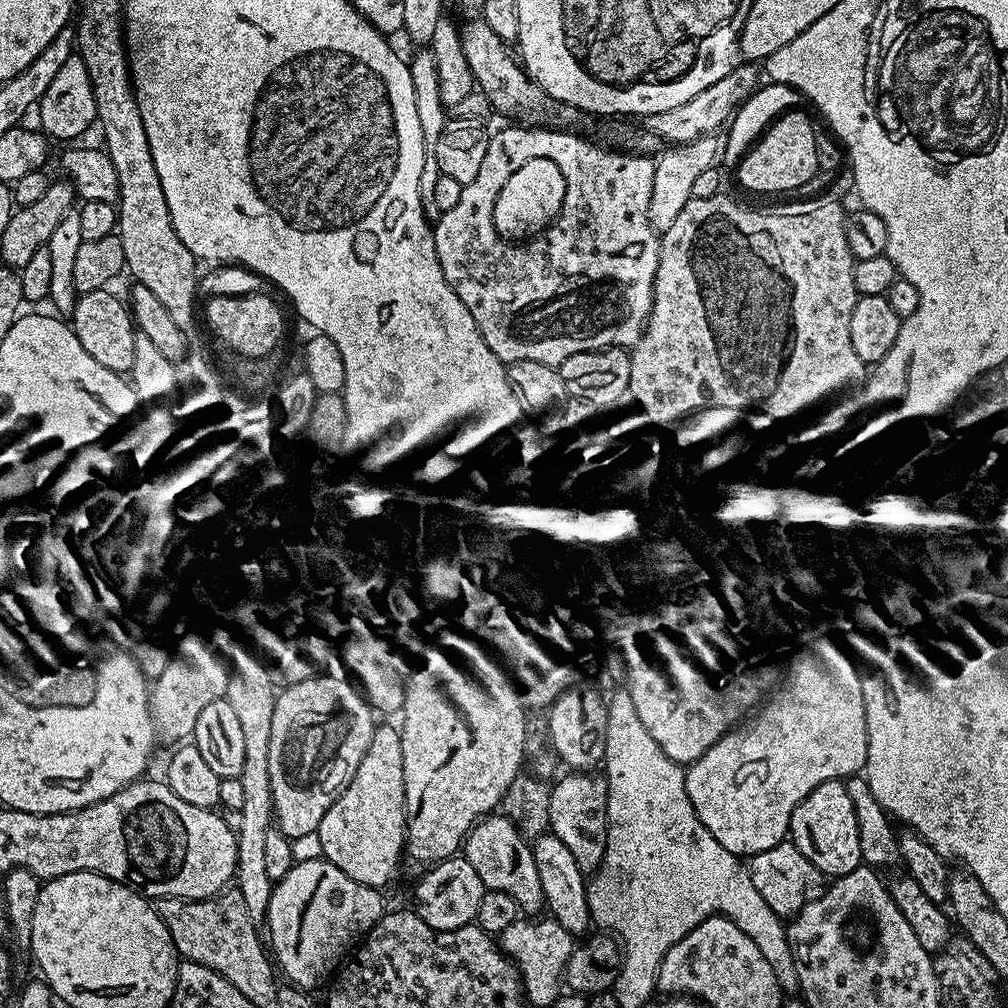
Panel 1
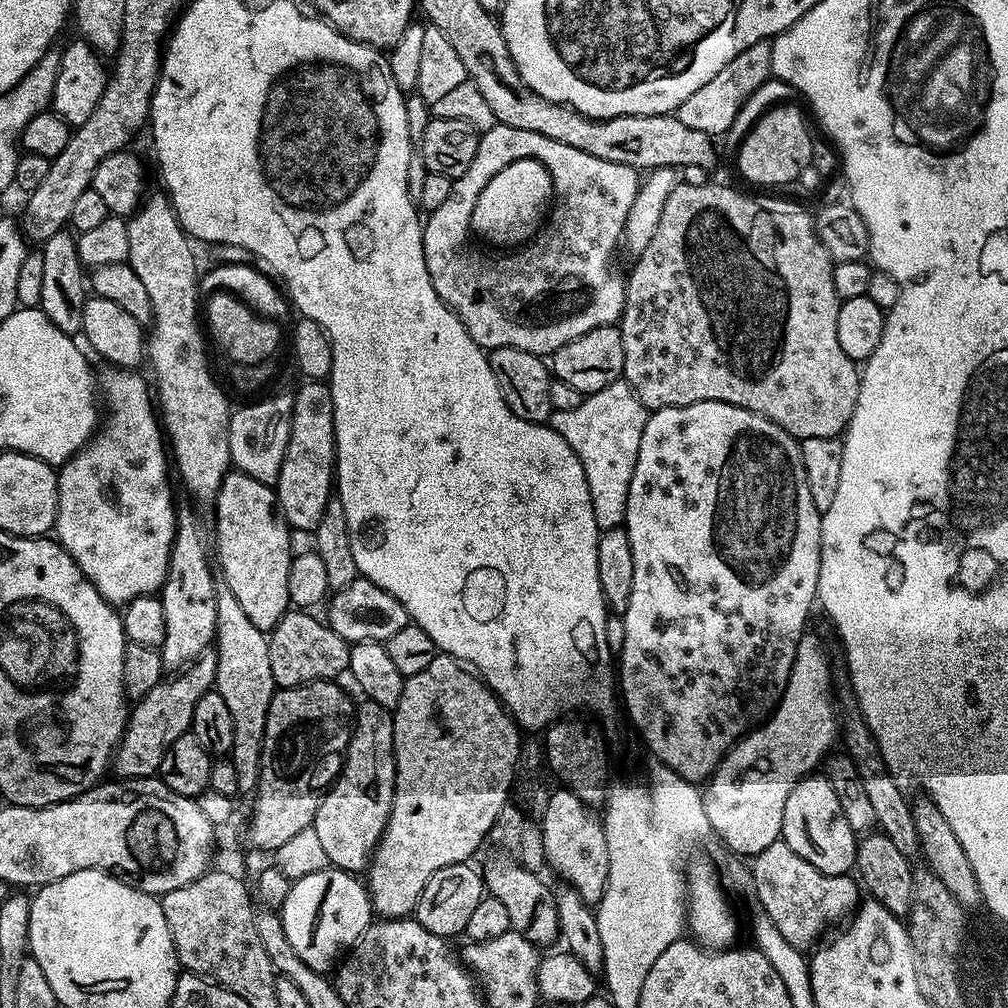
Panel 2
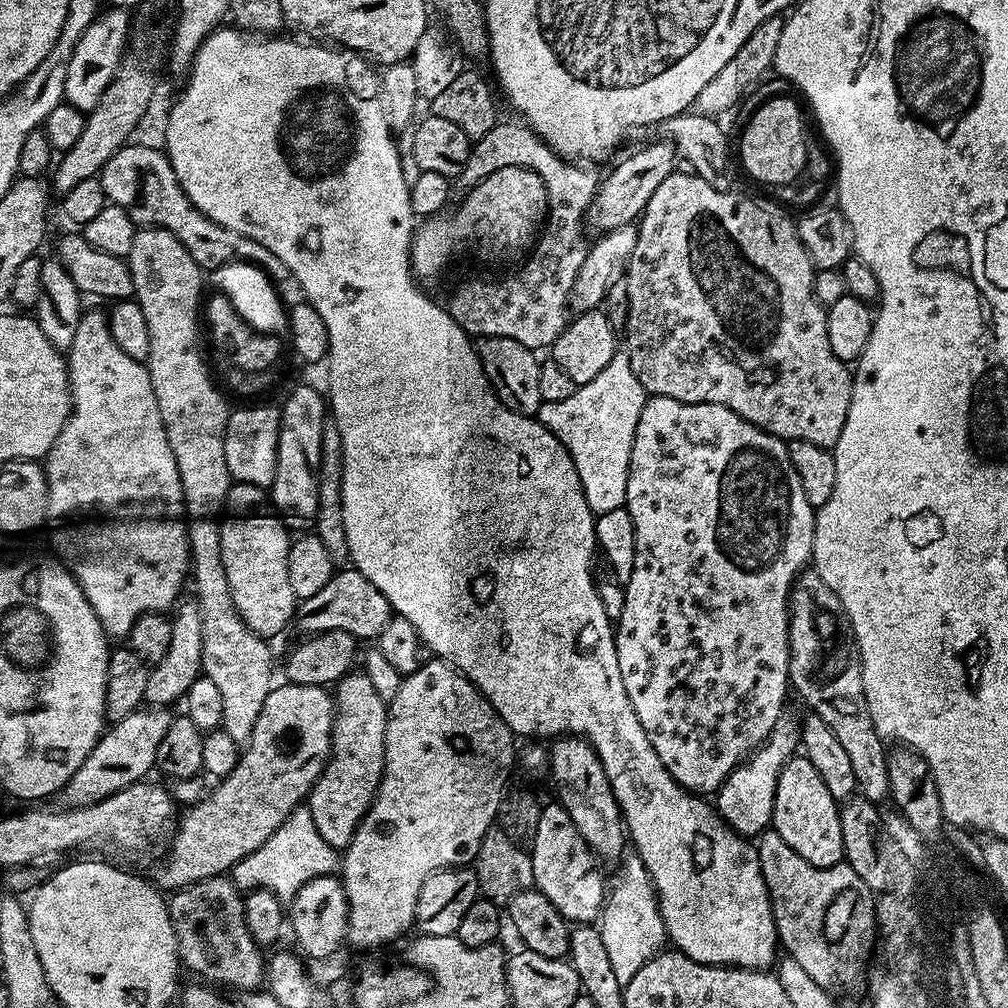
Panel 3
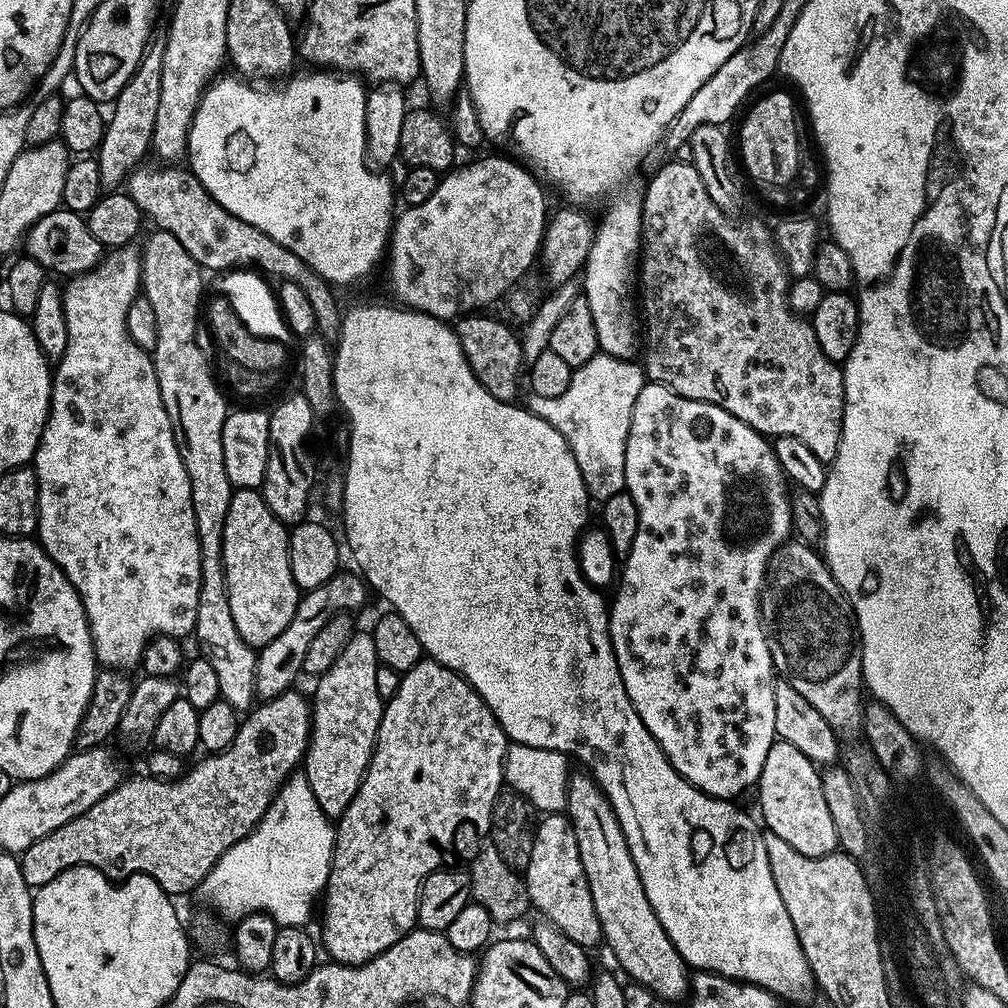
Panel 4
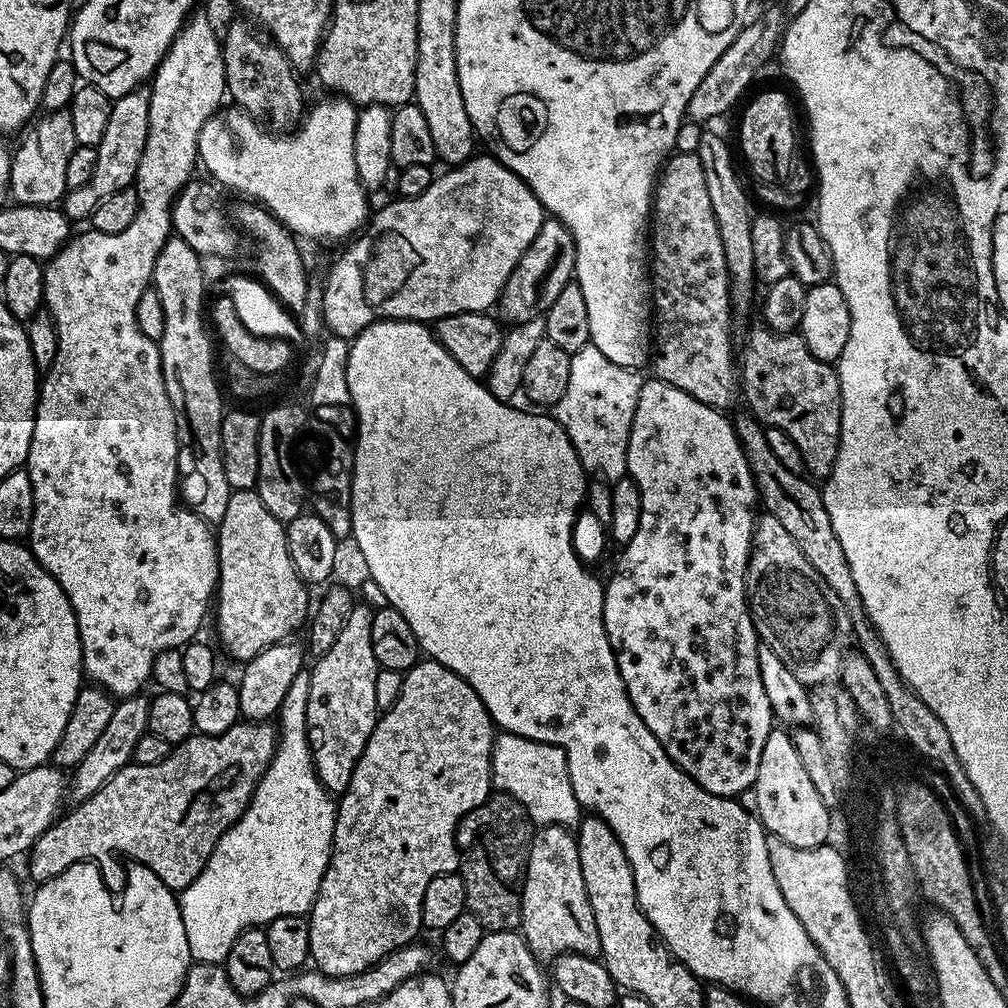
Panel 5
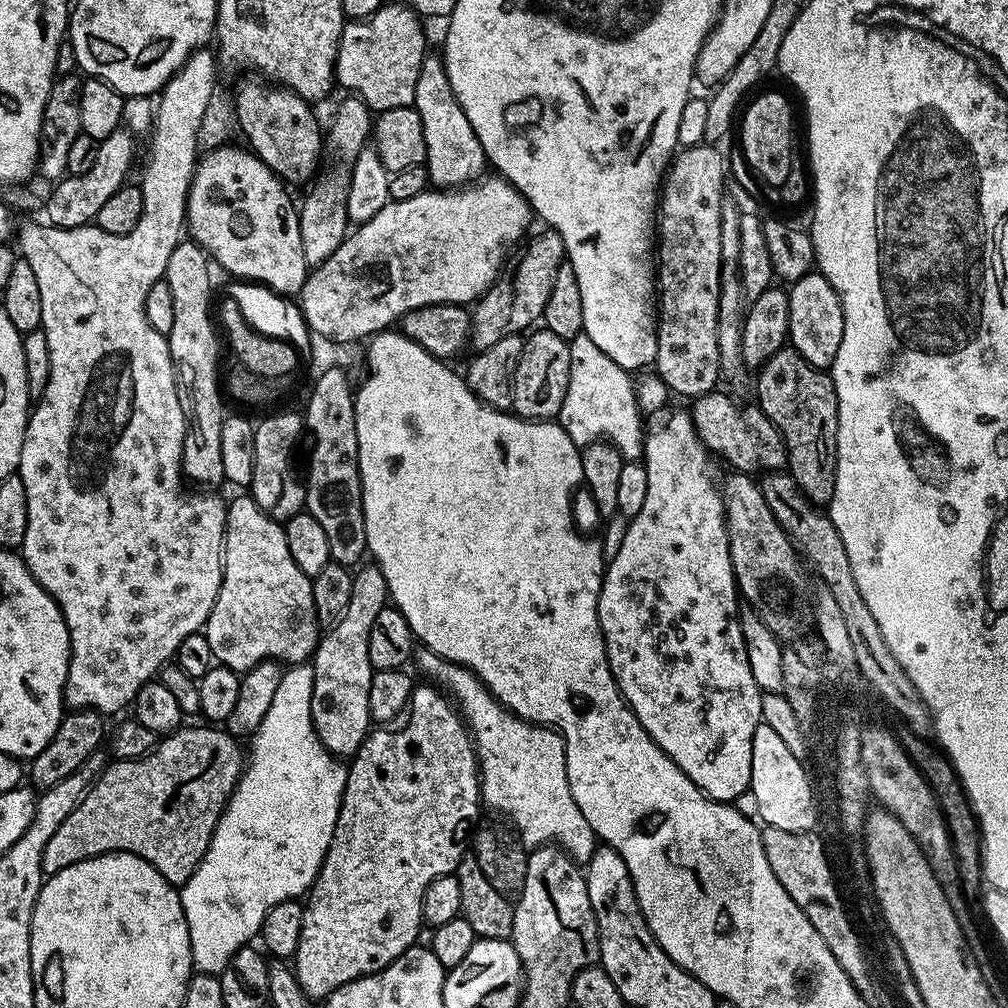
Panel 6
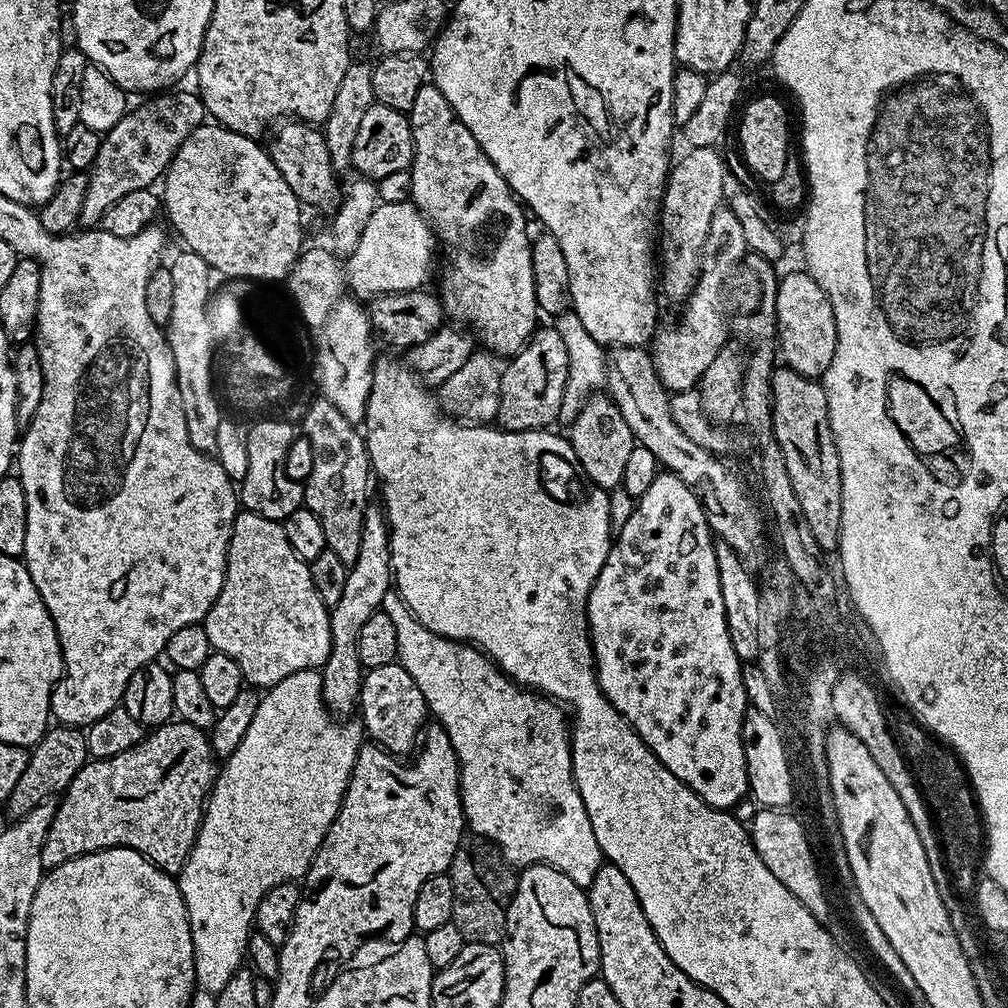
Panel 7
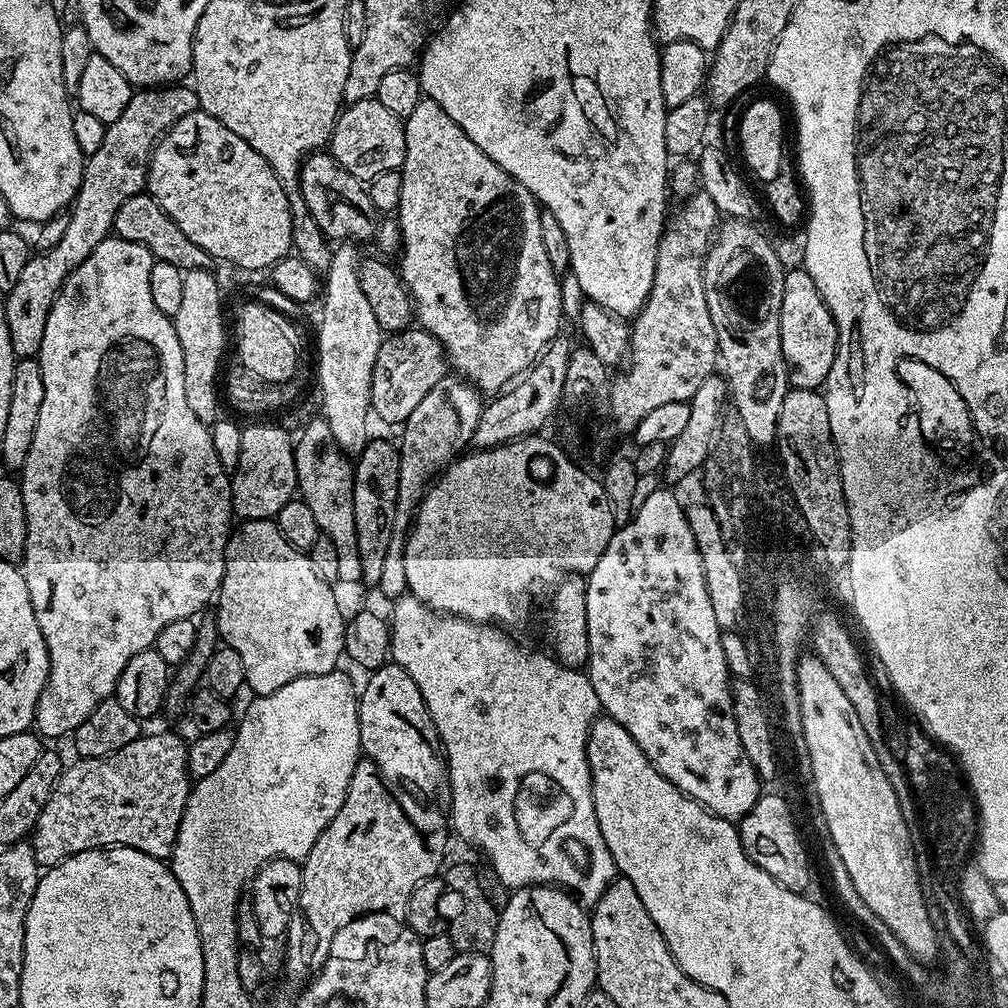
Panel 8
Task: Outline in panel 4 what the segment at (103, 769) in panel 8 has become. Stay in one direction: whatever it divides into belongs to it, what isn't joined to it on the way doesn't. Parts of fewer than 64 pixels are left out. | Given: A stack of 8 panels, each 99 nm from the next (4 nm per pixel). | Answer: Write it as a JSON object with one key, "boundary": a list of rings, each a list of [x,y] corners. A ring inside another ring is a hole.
{"boundary":[[[289,690],[278,694],[274,698],[257,703],[241,719],[238,734],[234,734],[234,742],[229,748],[221,752],[205,755],[203,757],[205,760],[198,761],[193,768],[191,765],[185,771],[184,775],[178,777],[177,780],[155,780],[153,776],[147,774],[136,776],[133,780],[125,778],[121,780],[117,788],[110,790],[110,794],[106,794],[106,798],[94,802],[94,806],[90,806],[90,810],[86,810],[86,814],[78,814],[78,818],[66,822],[66,826],[58,826],[58,830],[46,834],[42,838],[38,838],[38,842],[30,845],[19,857],[22,878],[26,878],[28,887],[35,890],[46,886],[46,882],[58,878],[58,874],[62,874],[71,868],[77,868],[80,864],[90,864],[93,866],[117,864],[118,867],[125,868],[123,870],[125,873],[154,878],[154,882],[158,882],[158,886],[162,886],[162,890],[173,898],[179,898],[183,892],[195,893],[199,889],[200,883],[206,878],[206,874],[210,874],[210,870],[218,862],[218,858],[222,858],[222,854],[226,854],[226,850],[230,850],[230,846],[234,846],[234,842],[246,838],[246,834],[250,834],[256,829],[258,822],[266,814],[270,802],[276,797],[277,792],[280,791],[280,787],[287,782],[289,776],[293,775],[301,767],[304,754],[308,750],[308,737],[312,735],[312,709],[309,697],[307,695],[304,697],[302,693],[296,691]]]}

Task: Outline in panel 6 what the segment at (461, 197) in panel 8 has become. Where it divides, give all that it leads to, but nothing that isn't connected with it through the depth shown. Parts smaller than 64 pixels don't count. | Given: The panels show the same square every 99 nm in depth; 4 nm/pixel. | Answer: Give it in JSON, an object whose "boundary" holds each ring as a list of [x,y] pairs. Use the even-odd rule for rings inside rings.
{"boundary":[[[425,55],[418,74],[418,86],[414,89],[414,107],[418,118],[422,118],[422,130],[426,134],[424,164],[429,181],[440,190],[473,183],[485,171],[486,157],[482,142],[478,142],[478,134],[474,134],[474,126],[470,126],[470,118],[466,118],[450,86],[446,66],[439,55]]]}

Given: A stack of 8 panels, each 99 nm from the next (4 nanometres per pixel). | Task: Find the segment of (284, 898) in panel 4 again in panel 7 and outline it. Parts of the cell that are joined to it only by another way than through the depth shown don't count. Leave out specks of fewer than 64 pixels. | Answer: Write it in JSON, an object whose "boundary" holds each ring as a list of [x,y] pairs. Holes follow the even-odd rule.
{"boundary":[[[307,668],[301,672],[295,672],[282,678],[282,682],[278,682],[273,688],[267,689],[261,695],[258,714],[254,714],[253,720],[250,721],[250,727],[246,729],[246,734],[242,737],[238,750],[234,750],[234,754],[226,757],[222,767],[217,771],[216,784],[204,806],[204,817],[200,823],[196,841],[178,877],[180,893],[186,902],[186,910],[190,918],[190,934],[194,942],[194,974],[199,991],[213,994],[220,992],[226,986],[226,982],[230,982],[230,978],[234,978],[236,971],[245,963],[248,938],[254,931],[258,902],[262,902],[264,895],[274,886],[296,882],[308,875],[308,868],[316,857],[316,852],[322,846],[324,835],[330,830],[330,826],[340,809],[340,803],[344,801],[344,791],[348,788],[348,779],[354,770],[356,755],[362,743],[361,725],[348,723],[352,722],[341,722],[334,718],[324,705],[322,675],[319,671]]]}

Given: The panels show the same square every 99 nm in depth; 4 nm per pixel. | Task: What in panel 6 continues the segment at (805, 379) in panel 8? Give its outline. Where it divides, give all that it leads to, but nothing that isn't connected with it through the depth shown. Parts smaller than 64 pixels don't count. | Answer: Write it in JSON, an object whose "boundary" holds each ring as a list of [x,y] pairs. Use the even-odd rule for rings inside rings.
{"boundary":[[[807,272],[802,278],[791,281],[787,289],[790,298],[790,322],[788,323],[788,340],[810,366],[831,369],[834,358],[838,354],[838,346],[842,346],[842,302],[834,290],[834,286],[819,272]]]}

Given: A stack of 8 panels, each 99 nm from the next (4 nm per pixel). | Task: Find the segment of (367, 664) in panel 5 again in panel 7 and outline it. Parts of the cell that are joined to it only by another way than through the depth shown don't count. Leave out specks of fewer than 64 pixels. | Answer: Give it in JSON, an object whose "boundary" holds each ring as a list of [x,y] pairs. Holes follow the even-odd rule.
{"boundary":[[[369,503],[366,514],[362,518],[362,547],[358,550],[358,558],[352,563],[346,578],[346,587],[342,590],[342,598],[338,606],[330,609],[330,638],[332,649],[322,665],[322,694],[324,705],[336,718],[348,718],[357,711],[360,702],[360,683],[364,680],[365,669],[360,666],[358,658],[358,634],[370,618],[370,614],[381,611],[386,594],[394,584],[392,575],[392,534],[388,531],[388,518],[379,503]]]}

